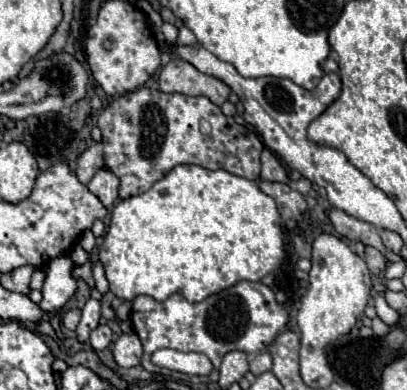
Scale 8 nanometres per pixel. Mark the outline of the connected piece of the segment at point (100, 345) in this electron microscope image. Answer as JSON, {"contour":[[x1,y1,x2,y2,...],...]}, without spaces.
{"contour":[[99,325,97,329,91,331,89,345,91,345,95,351,103,351,109,343,111,343,111,329,109,329,107,325]]}

